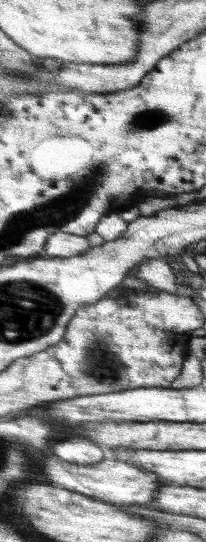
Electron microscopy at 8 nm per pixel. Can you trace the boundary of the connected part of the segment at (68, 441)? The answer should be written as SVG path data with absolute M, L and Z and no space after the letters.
M65 438L55 443L51 454L59 457L63 462L78 465L94 465L101 462L106 456L101 452L107 452L94 442L83 438Z

